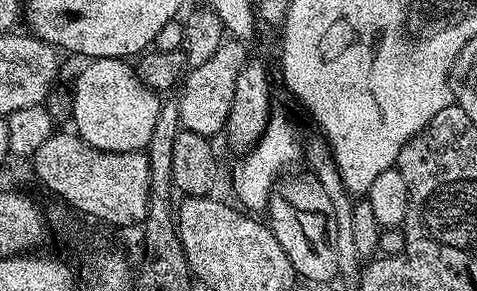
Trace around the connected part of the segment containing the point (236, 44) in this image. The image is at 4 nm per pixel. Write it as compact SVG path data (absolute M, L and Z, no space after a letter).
M225 39L206 62L193 67L183 77L182 87L178 92L181 100L181 129L209 138L215 138L219 132L221 135L225 131L230 114L230 102L234 102L236 79L250 59L250 53L244 48L247 47L238 39Z

